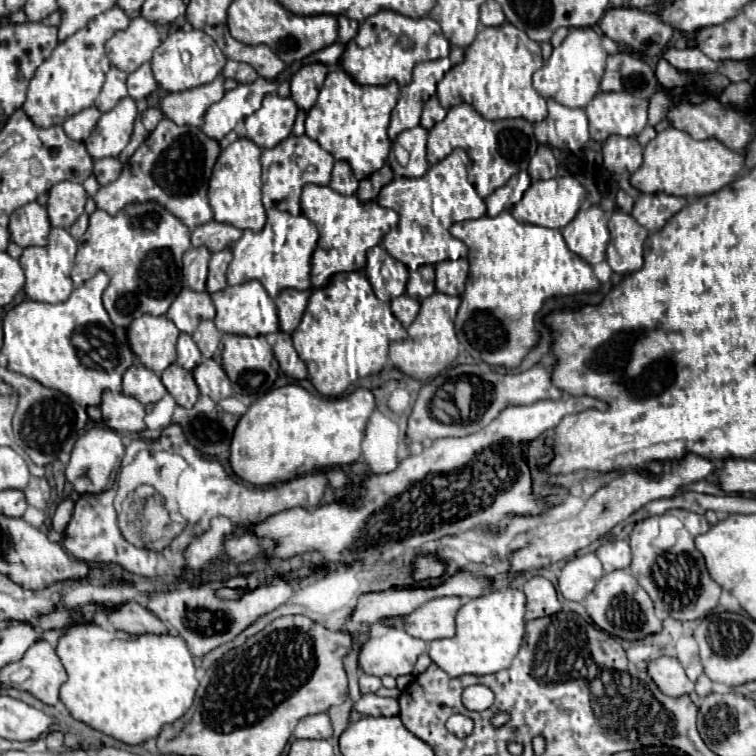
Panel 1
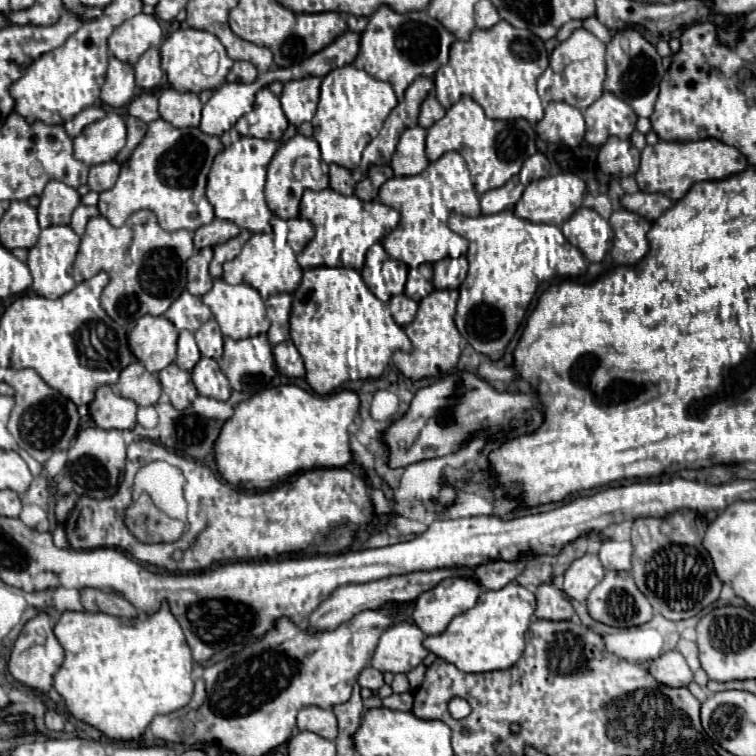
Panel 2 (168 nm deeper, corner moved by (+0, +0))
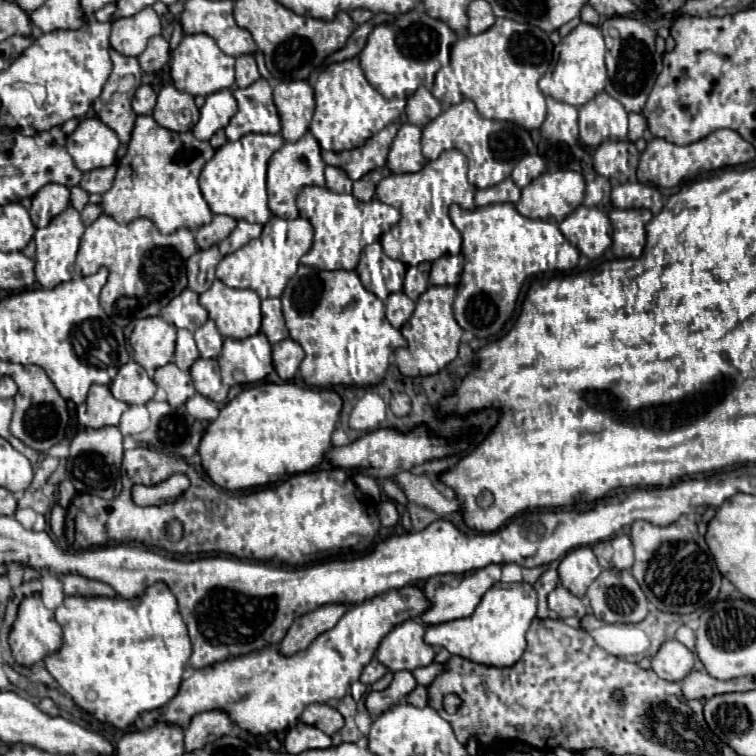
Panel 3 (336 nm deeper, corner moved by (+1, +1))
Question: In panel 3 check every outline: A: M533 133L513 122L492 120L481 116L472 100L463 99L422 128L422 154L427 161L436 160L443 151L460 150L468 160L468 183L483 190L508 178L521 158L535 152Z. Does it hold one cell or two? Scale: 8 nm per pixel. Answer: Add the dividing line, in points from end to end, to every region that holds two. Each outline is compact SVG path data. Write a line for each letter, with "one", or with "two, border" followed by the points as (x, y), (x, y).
A: one

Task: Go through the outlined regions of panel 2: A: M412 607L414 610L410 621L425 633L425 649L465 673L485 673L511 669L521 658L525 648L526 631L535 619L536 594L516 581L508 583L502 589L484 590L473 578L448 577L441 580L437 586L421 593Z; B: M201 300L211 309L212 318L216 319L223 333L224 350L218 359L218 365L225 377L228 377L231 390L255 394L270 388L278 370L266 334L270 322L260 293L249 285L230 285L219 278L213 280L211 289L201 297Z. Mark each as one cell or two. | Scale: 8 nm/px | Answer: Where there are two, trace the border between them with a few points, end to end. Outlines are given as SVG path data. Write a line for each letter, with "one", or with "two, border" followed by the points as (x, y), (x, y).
A: two, border (482, 588), (472, 607), (458, 614), (437, 634), (425, 636)
B: two, border (265, 334), (260, 332), (255, 336), (241, 337), (239, 339), (228, 336), (224, 338)

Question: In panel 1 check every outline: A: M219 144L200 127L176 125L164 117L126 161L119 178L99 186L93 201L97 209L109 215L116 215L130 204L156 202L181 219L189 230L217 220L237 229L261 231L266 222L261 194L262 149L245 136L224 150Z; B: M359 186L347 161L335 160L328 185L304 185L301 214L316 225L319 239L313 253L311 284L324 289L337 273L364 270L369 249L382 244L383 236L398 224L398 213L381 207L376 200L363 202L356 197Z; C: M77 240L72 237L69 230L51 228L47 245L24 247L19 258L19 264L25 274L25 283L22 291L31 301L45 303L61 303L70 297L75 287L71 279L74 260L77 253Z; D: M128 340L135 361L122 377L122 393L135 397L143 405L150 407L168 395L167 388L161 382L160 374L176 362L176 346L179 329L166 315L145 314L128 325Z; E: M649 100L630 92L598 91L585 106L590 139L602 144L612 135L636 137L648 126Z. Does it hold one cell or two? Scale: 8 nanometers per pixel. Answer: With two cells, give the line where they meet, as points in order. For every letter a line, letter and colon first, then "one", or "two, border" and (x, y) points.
A: two, border (222, 150), (212, 166), (207, 186), (208, 205), (214, 219)
B: two, border (327, 186), (342, 194), (354, 195)
C: one
D: two, border (135, 361), (139, 361), (146, 368), (152, 369), (159, 375)
E: one

